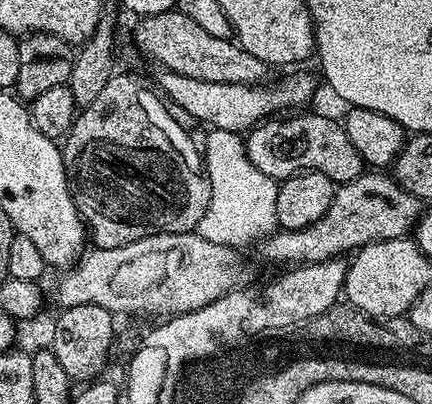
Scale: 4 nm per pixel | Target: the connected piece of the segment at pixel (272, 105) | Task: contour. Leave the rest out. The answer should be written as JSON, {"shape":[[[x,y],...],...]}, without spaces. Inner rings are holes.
{"shape":[[[166,71],[160,72],[158,88],[167,100],[173,102],[181,111],[185,111],[196,122],[204,121],[211,129],[224,129],[240,135],[255,128],[260,121],[278,114],[280,111],[291,111],[303,107],[315,93],[315,81],[307,73],[287,71],[280,81],[272,85],[268,83],[205,83],[197,79],[189,79],[185,75],[177,75]]]}

